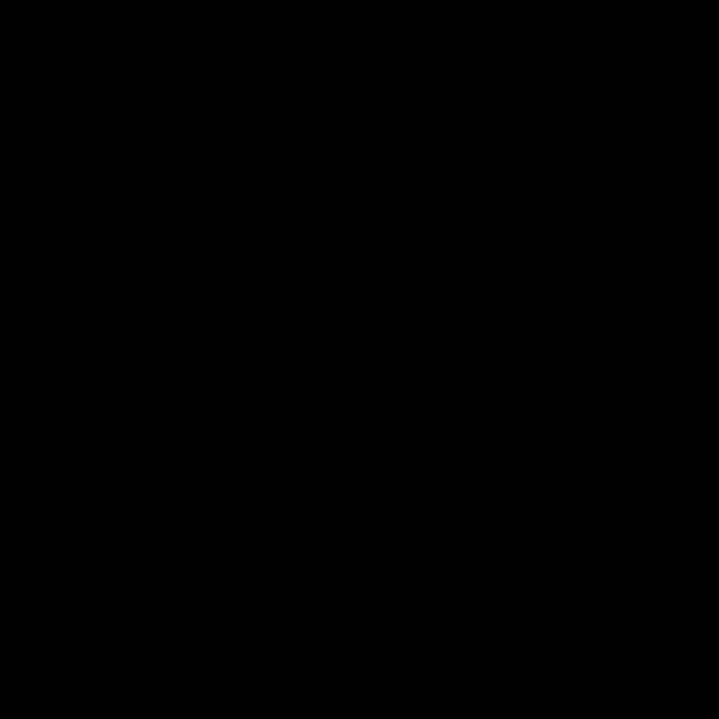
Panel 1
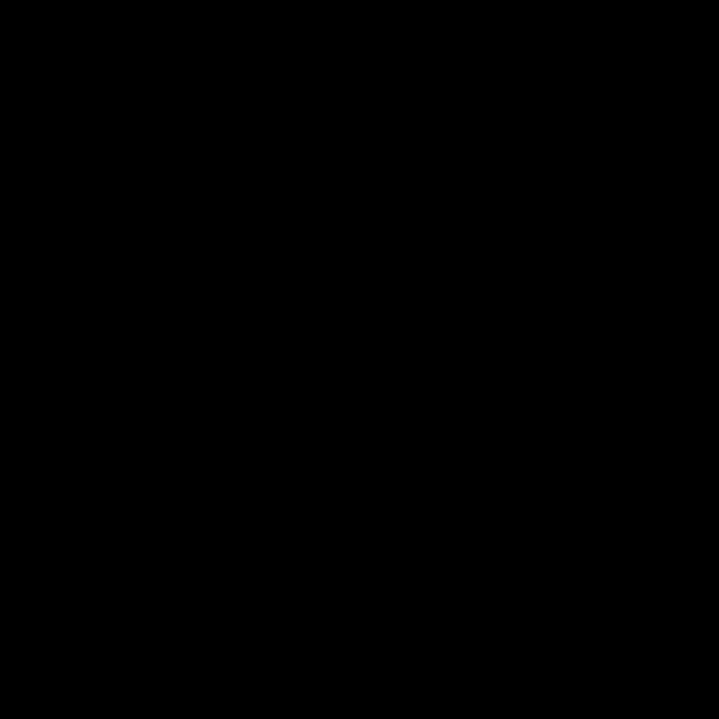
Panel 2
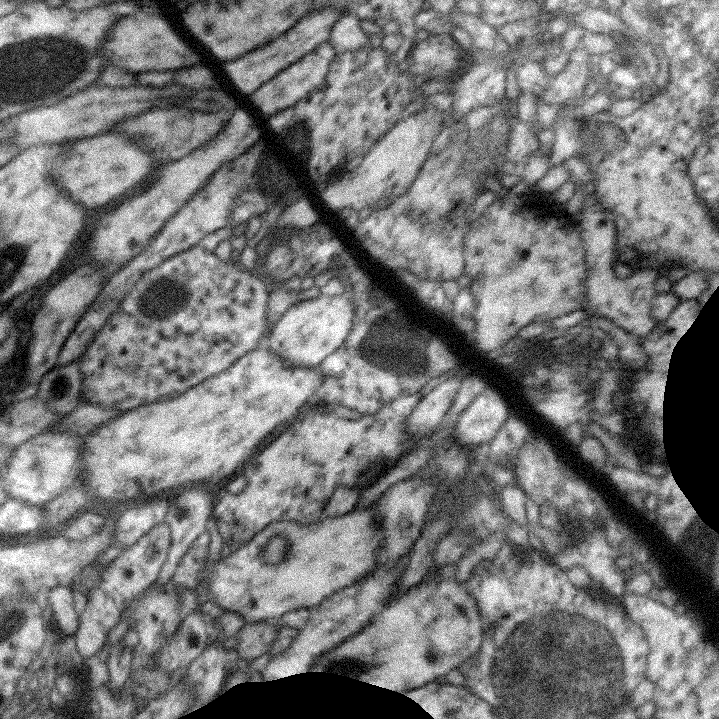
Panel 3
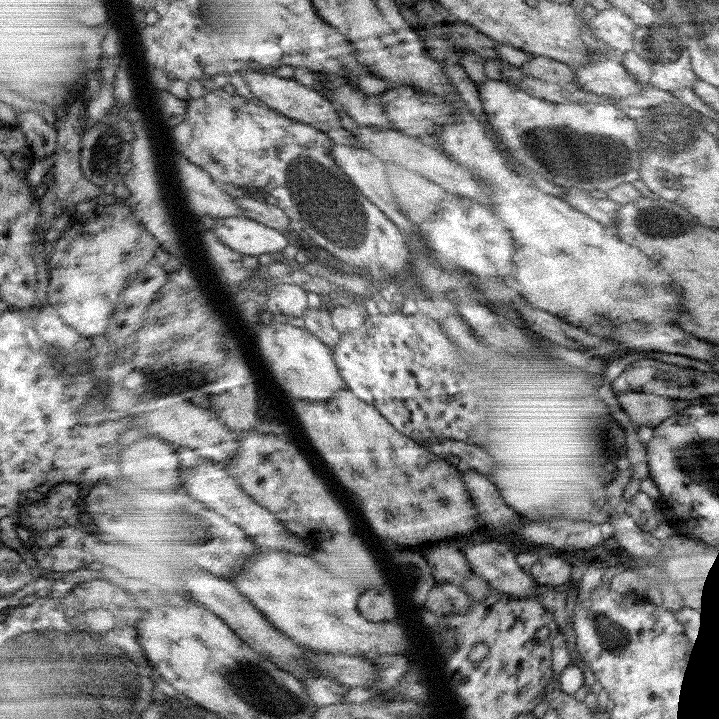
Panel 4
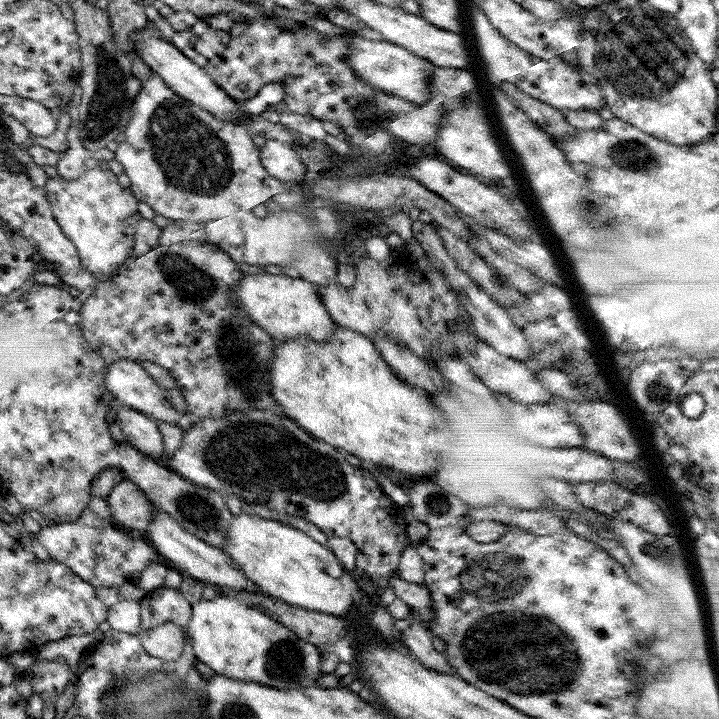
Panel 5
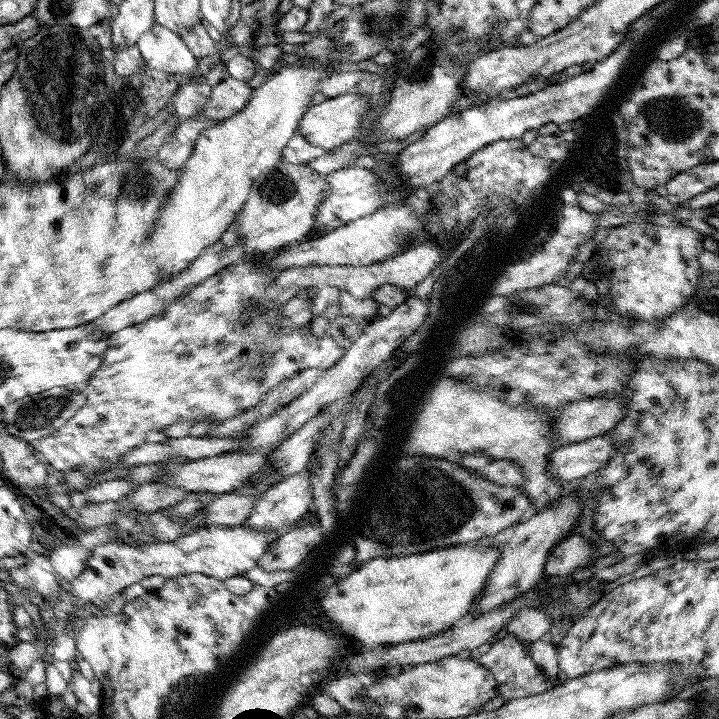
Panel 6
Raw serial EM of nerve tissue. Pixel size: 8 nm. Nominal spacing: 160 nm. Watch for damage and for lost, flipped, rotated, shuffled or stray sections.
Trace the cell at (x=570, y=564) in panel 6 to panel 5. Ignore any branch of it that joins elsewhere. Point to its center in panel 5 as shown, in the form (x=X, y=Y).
(x=129, y=507)

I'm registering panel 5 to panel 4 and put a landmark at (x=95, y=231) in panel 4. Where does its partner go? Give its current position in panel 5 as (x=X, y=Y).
(x=104, y=198)

